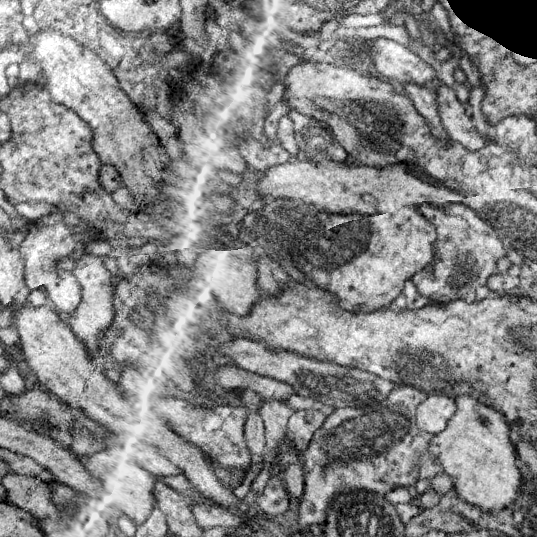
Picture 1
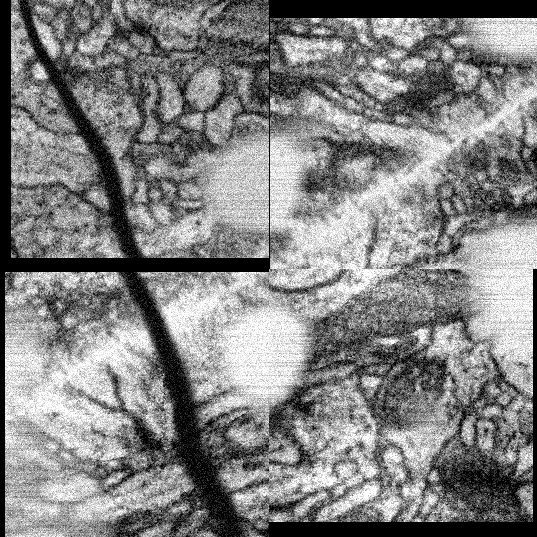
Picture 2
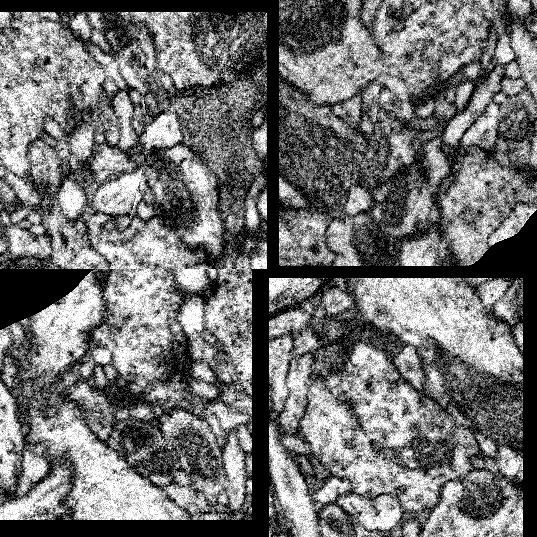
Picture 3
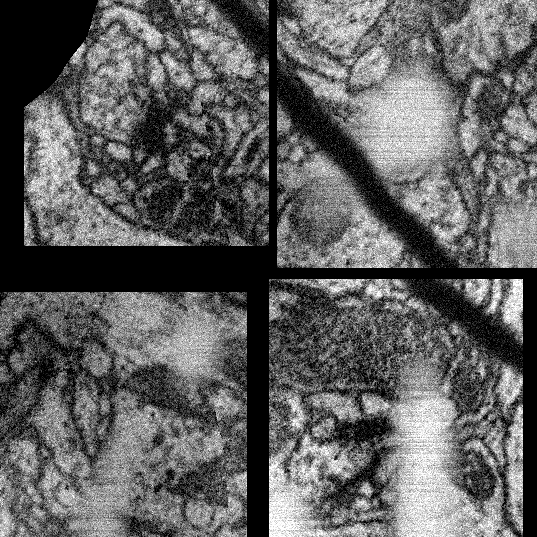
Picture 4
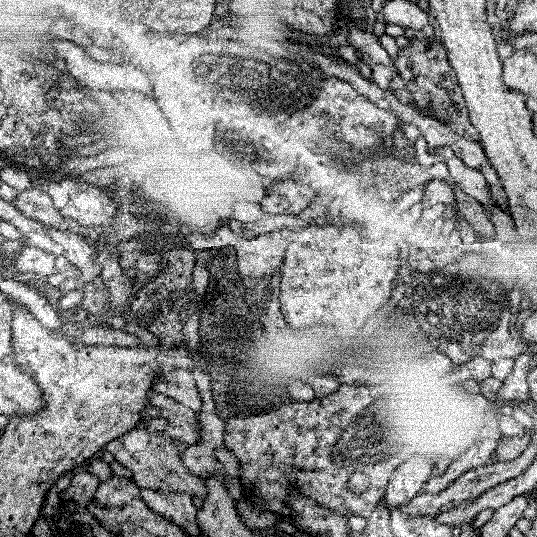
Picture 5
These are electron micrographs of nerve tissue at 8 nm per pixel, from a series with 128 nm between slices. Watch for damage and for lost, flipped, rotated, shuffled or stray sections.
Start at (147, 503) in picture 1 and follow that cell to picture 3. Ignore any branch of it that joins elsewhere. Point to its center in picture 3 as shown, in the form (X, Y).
(276, 356)

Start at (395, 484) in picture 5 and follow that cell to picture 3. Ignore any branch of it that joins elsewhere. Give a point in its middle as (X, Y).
(383, 514)

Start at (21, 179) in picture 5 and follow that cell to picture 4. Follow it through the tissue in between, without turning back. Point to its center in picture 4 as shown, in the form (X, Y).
(180, 76)

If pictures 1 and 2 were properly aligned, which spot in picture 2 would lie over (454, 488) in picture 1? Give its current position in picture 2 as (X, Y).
(524, 386)

